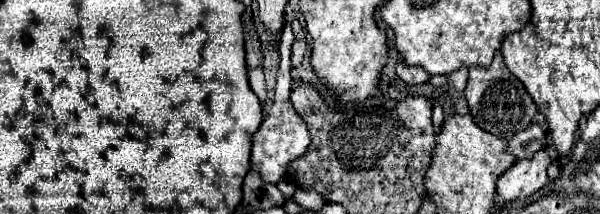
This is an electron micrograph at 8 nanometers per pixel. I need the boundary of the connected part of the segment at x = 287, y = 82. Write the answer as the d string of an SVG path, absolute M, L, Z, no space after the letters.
M284 23L282 35L280 35L280 69L278 69L278 83L276 83L276 97L272 103L270 113L262 119L260 129L254 133L252 141L252 169L260 173L260 177L268 183L278 183L284 175L286 175L286 167L292 159L300 157L306 153L308 143L310 143L310 135L308 129L302 121L302 117L296 113L296 109L292 107L288 95L292 89L292 77L290 77L290 57L292 57L292 43L294 43L294 33L290 23Z

